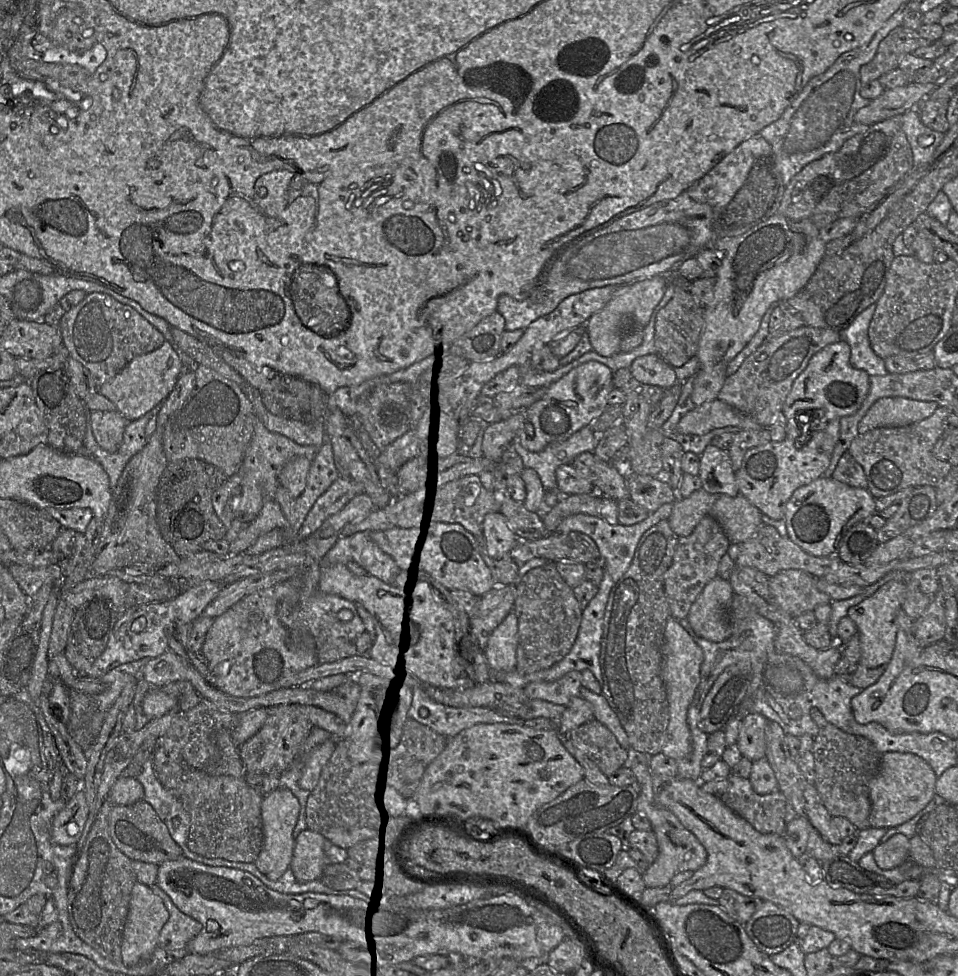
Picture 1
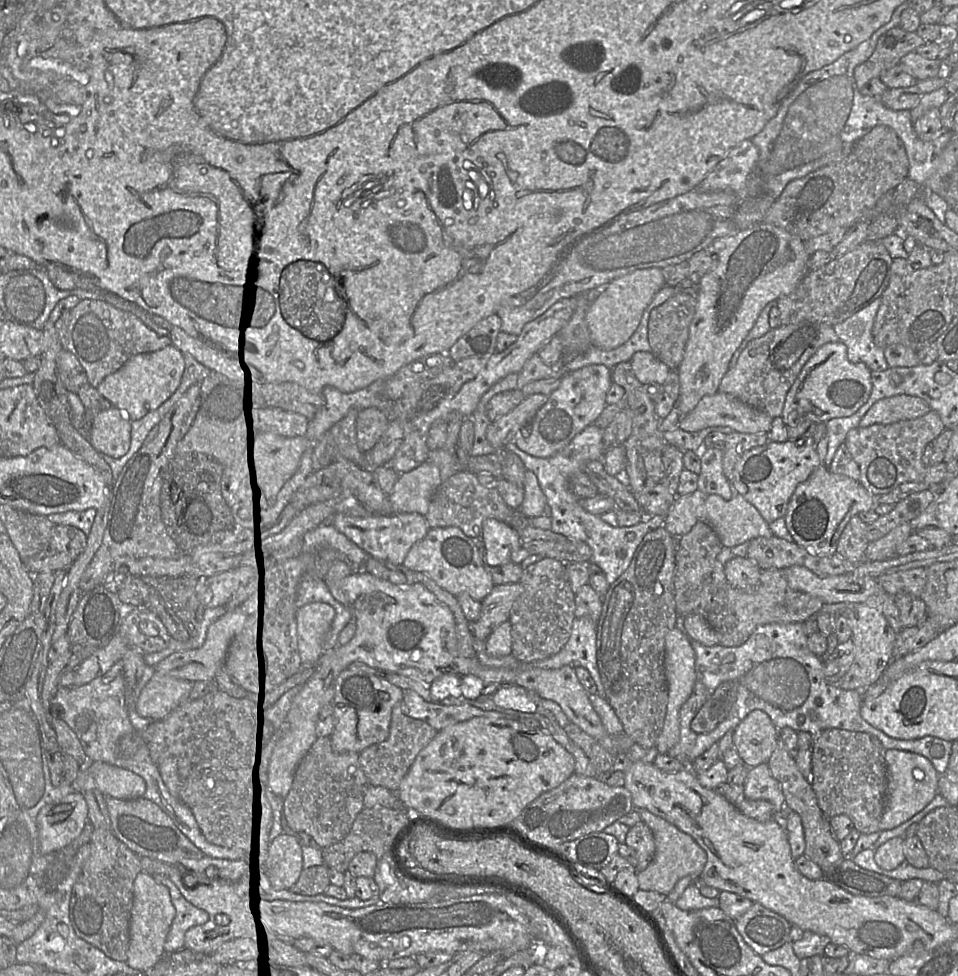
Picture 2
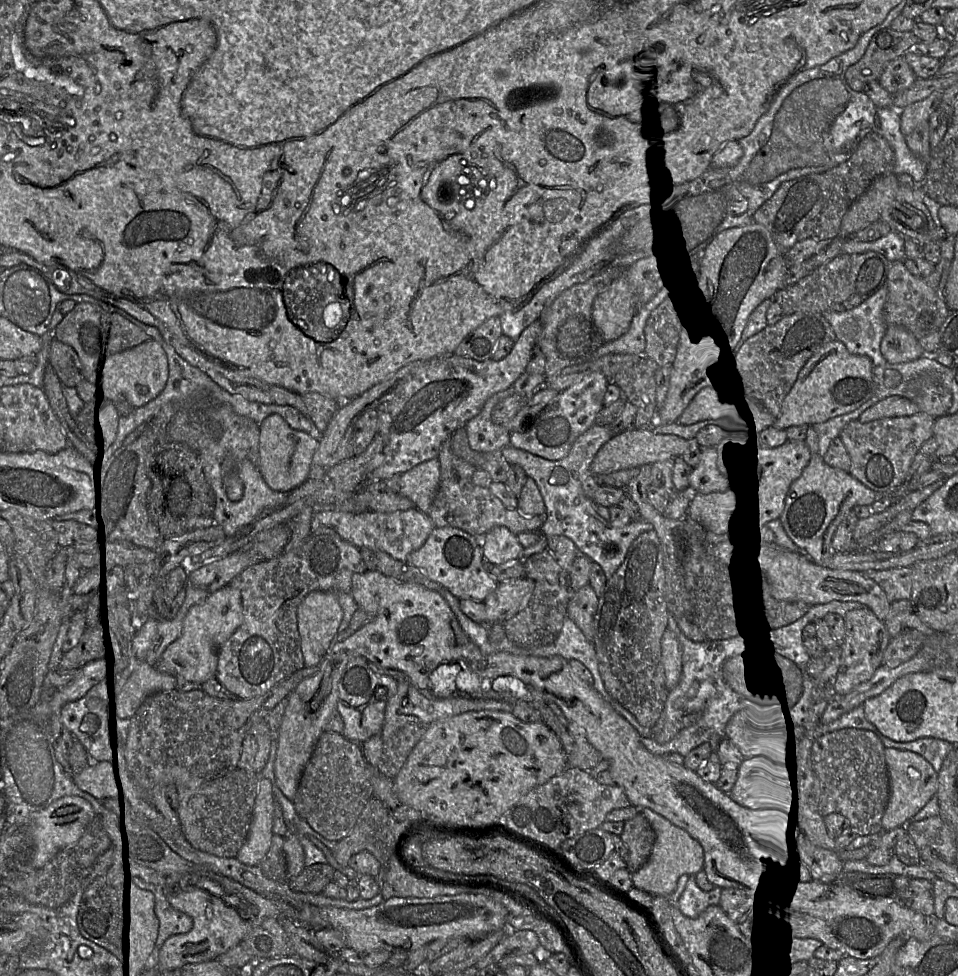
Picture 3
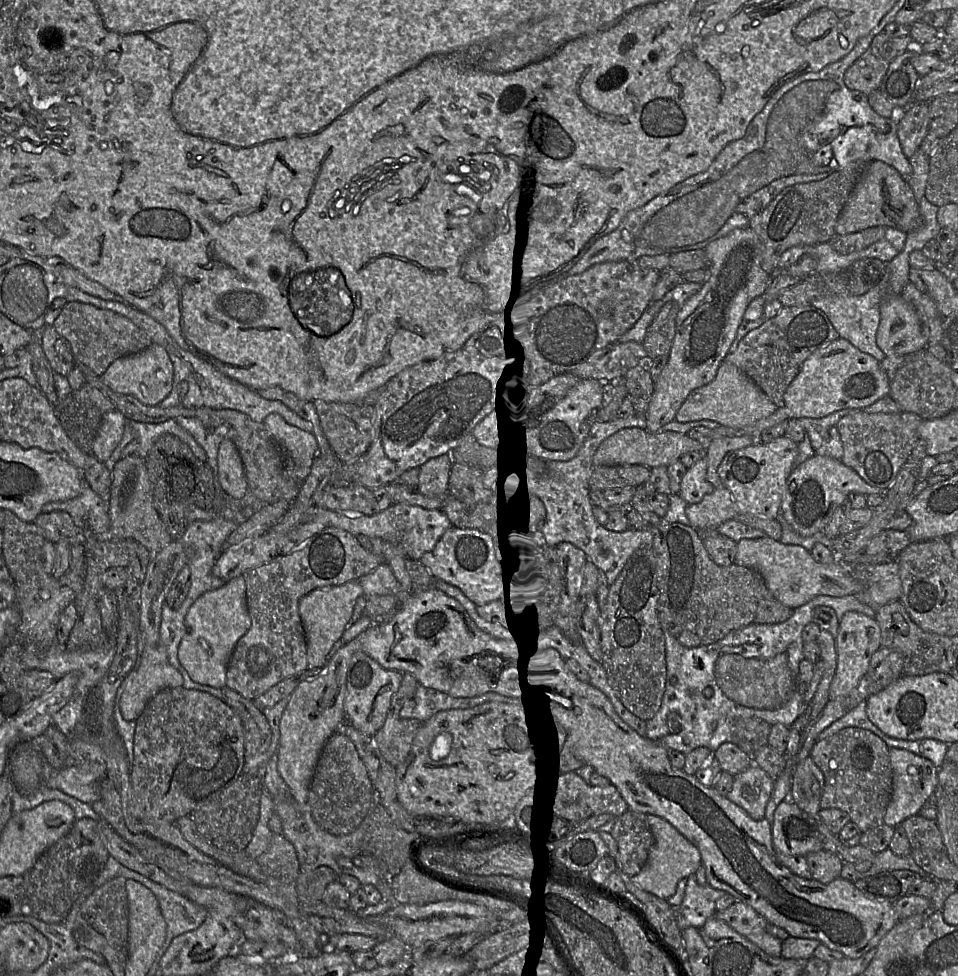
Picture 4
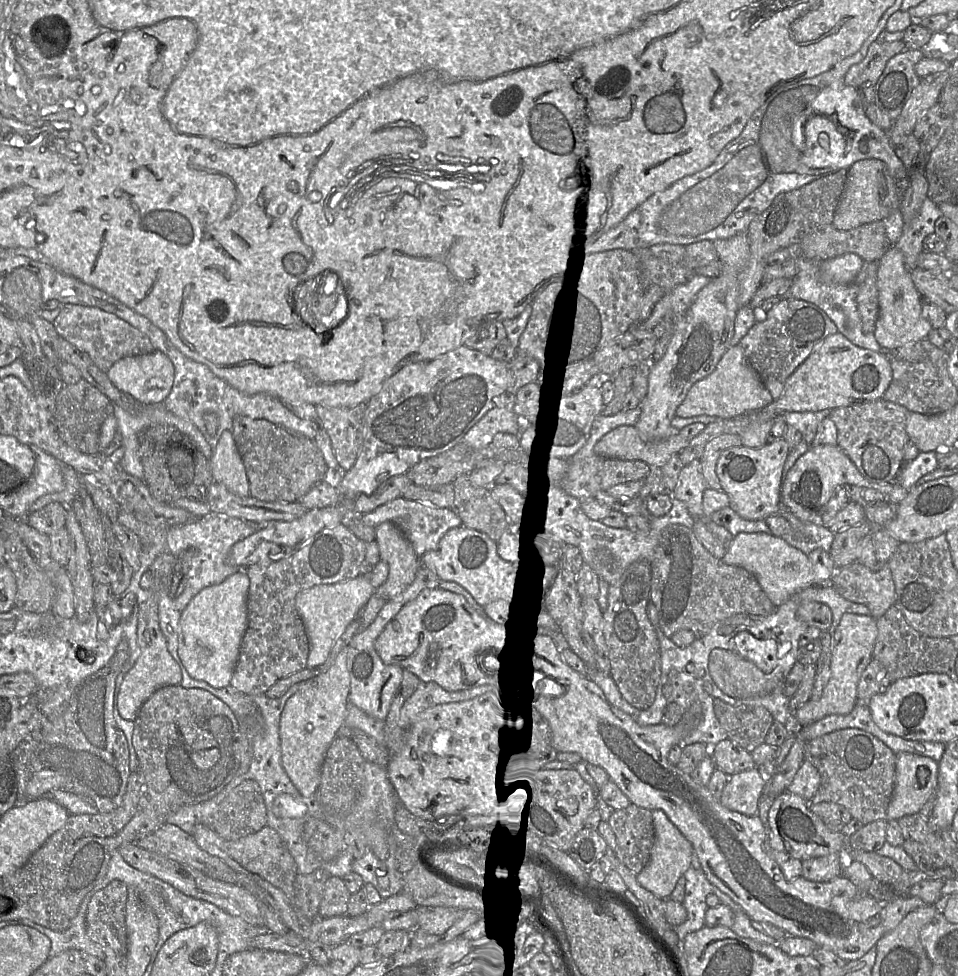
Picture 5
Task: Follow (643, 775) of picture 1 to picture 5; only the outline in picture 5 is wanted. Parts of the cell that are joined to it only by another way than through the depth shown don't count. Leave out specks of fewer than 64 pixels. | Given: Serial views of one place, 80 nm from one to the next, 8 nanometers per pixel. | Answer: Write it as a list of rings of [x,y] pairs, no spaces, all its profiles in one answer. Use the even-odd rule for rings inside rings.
[[[661,810],[652,811],[654,844],[647,864],[636,875],[637,882],[660,899],[671,896],[680,877],[691,867],[693,847]]]

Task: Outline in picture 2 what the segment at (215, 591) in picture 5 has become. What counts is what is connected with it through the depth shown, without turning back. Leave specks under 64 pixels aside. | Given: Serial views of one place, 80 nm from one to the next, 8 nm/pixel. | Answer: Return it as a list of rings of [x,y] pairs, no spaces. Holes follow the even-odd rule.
[[[239,609],[225,617],[218,617],[208,628],[206,641],[199,648],[175,652],[157,663],[153,669],[161,674],[192,681],[214,681],[223,665],[231,634],[242,632],[245,615]]]

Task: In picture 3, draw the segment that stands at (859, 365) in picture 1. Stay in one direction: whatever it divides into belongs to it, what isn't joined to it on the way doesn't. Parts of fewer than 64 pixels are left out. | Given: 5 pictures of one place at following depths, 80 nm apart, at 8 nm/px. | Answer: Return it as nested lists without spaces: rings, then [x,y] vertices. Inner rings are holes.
[[[886,280],[885,284],[876,293],[860,305],[847,311],[828,311],[822,314],[830,323],[836,335],[836,340],[842,342],[849,353],[870,358],[874,367],[883,366],[887,363],[880,351],[881,340],[887,328],[884,320],[884,308],[887,294],[888,289]]]

